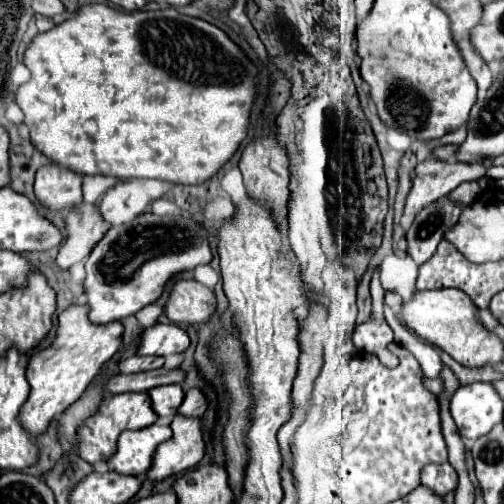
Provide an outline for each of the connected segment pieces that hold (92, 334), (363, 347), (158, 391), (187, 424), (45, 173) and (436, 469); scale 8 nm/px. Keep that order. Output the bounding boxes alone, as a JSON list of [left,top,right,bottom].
[[22,304,122,434],[354,270,392,352],[148,384,184,416],[146,414,204,480],[34,162,82,210],[422,462,458,496]]

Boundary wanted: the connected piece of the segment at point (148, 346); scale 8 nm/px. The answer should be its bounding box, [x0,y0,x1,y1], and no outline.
[138,324,190,356]

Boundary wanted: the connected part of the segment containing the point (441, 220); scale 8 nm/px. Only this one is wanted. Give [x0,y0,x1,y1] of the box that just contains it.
[406,196,462,264]

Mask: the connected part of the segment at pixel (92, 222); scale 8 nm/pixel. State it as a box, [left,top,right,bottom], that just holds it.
[58,202,108,268]

